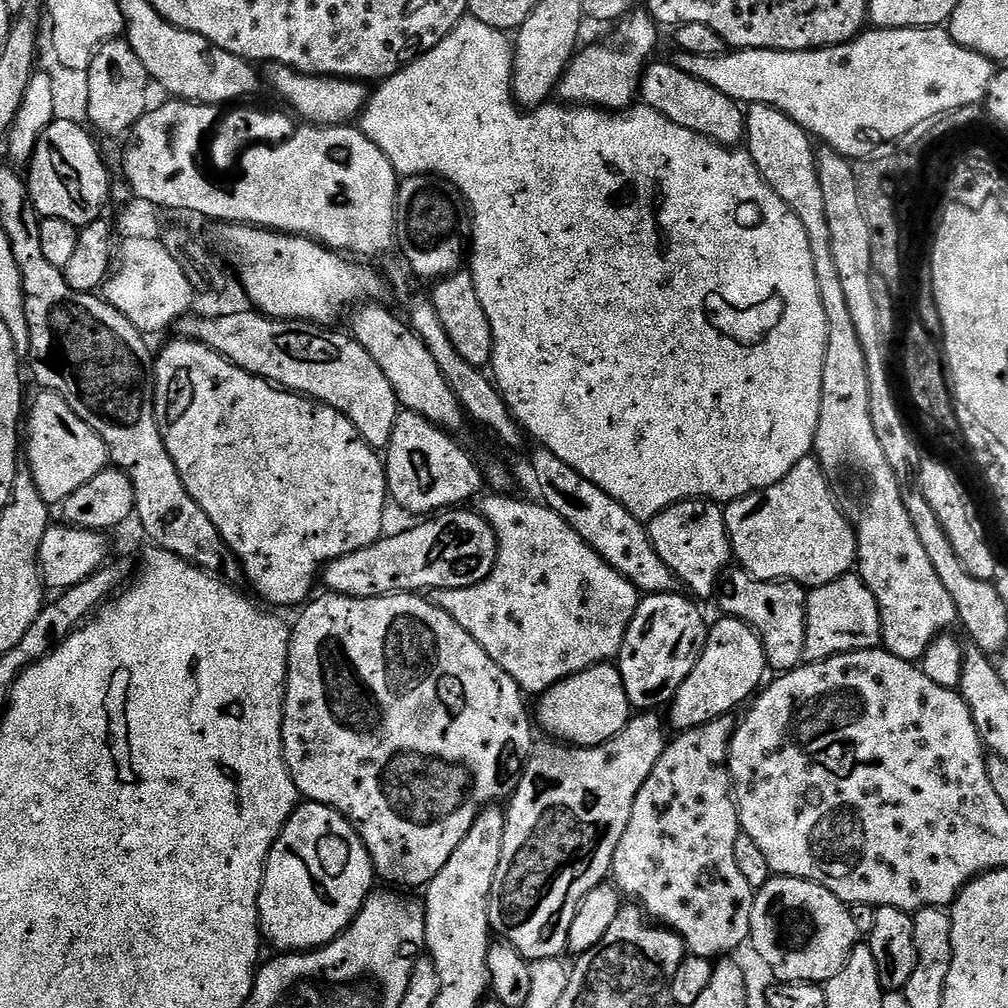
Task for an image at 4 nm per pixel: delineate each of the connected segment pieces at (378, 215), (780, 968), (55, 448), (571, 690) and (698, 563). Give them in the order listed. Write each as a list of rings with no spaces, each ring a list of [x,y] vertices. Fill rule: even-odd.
[[[175,98],[167,101],[169,104],[160,104],[144,113],[130,133],[127,141],[128,149],[124,152],[124,176],[129,188],[132,190],[135,199],[144,199],[146,202],[156,204],[160,210],[173,208],[176,212],[197,212],[200,216],[205,216],[208,220],[220,220],[224,224],[251,224],[257,228],[270,228],[274,232],[287,232],[290,236],[304,236],[307,240],[314,240],[317,244],[331,248],[332,251],[347,254],[352,258],[363,258],[365,261],[372,262],[375,256],[384,256],[391,248],[395,249],[398,244],[396,234],[396,193],[398,191],[398,177],[394,166],[390,166],[390,158],[366,138],[366,134],[356,126],[300,126],[296,133],[287,140],[281,139],[279,142],[265,142],[260,147],[260,152],[247,152],[244,164],[236,174],[236,180],[232,183],[215,183],[212,177],[211,155],[204,153],[204,132],[212,128],[212,112],[217,105],[214,104],[192,104],[188,100],[178,100]]]
[[[773,875],[756,892],[750,944],[756,947],[777,981],[823,986],[846,966],[857,943],[851,907],[822,885],[793,876]]]
[[[37,391],[36,401],[26,412],[26,432],[28,428],[27,471],[32,473],[38,486],[38,494],[49,506],[63,505],[64,499],[74,490],[86,486],[90,478],[109,467],[108,451],[102,438],[93,428],[86,426],[70,406],[58,394]]]
[[[605,662],[595,664],[593,668],[582,670],[562,682],[558,682],[550,690],[546,690],[534,704],[534,720],[544,732],[549,732],[553,741],[575,746],[578,748],[593,748],[599,744],[605,744],[610,738],[614,738],[623,730],[630,719],[630,705],[626,686],[622,682],[622,674],[615,663]]]
[[[683,500],[659,512],[647,521],[646,527],[650,542],[654,542],[654,550],[658,550],[658,558],[670,566],[677,581],[683,587],[685,584],[693,597],[717,595],[720,577],[733,559],[721,505],[714,500]]]

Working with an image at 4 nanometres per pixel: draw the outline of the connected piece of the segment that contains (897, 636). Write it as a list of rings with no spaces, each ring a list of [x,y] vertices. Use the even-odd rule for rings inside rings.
[[[765,104],[751,105],[746,112],[744,130],[746,133],[746,151],[752,156],[754,166],[758,166],[761,178],[772,187],[774,194],[778,194],[778,198],[782,198],[782,202],[786,202],[786,206],[790,206],[790,210],[794,210],[794,214],[798,214],[798,219],[802,221],[802,226],[806,226],[806,238],[810,238],[810,250],[814,258],[814,274],[818,274],[818,290],[822,294],[822,306],[826,310],[828,341],[826,342],[824,369],[822,370],[822,402],[820,403],[820,417],[818,418],[814,455],[816,461],[820,463],[820,469],[826,474],[828,485],[832,487],[832,494],[836,497],[836,503],[839,504],[840,509],[844,512],[844,517],[849,520],[852,528],[856,531],[858,575],[870,590],[870,594],[874,594],[874,598],[880,607],[880,639],[883,647],[898,658],[916,662],[923,657],[924,651],[935,642],[937,636],[945,635],[951,629],[948,627],[951,624],[955,625],[957,623],[956,607],[954,606],[954,598],[950,598],[950,593],[946,591],[946,586],[942,586],[942,578],[938,578],[938,573],[934,571],[934,565],[931,564],[930,557],[926,554],[926,549],[922,546],[921,540],[918,539],[914,525],[910,522],[910,515],[907,514],[906,506],[903,505],[902,494],[899,493],[898,479],[896,479],[894,472],[890,468],[890,463],[886,458],[885,451],[882,450],[881,443],[878,442],[877,435],[874,434],[874,427],[870,418],[870,390],[868,389],[866,374],[866,354],[862,350],[861,336],[854,331],[854,322],[850,318],[850,309],[846,307],[846,297],[842,295],[842,282],[838,279],[838,270],[834,266],[834,250],[830,250],[830,226],[826,222],[826,205],[822,202],[822,186],[818,186],[818,170],[816,169],[817,149],[815,147],[812,148],[814,140],[813,137],[808,135],[808,131],[802,126],[798,126],[798,122],[794,122],[786,113],[774,106],[766,106]]]

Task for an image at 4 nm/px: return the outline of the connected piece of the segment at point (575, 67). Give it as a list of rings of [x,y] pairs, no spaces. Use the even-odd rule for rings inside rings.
[[[636,10],[624,16],[619,21],[616,33],[609,44],[592,44],[589,48],[581,47],[568,65],[568,71],[560,80],[558,96],[563,103],[569,106],[587,106],[601,110],[623,110],[633,107],[638,96],[638,85],[646,65],[653,59],[652,51],[656,48],[656,31],[658,25],[647,11]]]

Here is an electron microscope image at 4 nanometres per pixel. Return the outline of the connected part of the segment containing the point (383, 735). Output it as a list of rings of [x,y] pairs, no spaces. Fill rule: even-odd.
[[[411,592],[374,598],[323,595],[317,595],[290,628],[288,680],[284,684],[282,718],[284,761],[305,801],[330,806],[352,823],[353,830],[362,838],[370,854],[373,873],[388,883],[385,885],[399,886],[404,890],[412,890],[408,888],[416,888],[419,884],[420,887],[427,886],[438,870],[450,862],[450,854],[458,850],[458,842],[466,838],[482,809],[507,801],[515,792],[516,782],[524,771],[524,761],[530,758],[534,747],[531,732],[534,724],[530,719],[529,705],[528,708],[524,705],[525,693],[521,692],[514,678],[510,678],[510,674],[506,674],[506,670],[502,670],[502,666],[498,666],[498,662],[494,662],[494,658],[490,658],[490,654],[486,654],[486,650],[482,650],[482,646],[478,646],[478,642],[474,642],[474,638],[470,638],[454,618],[450,618],[450,614],[446,614],[446,610],[423,595]]]

